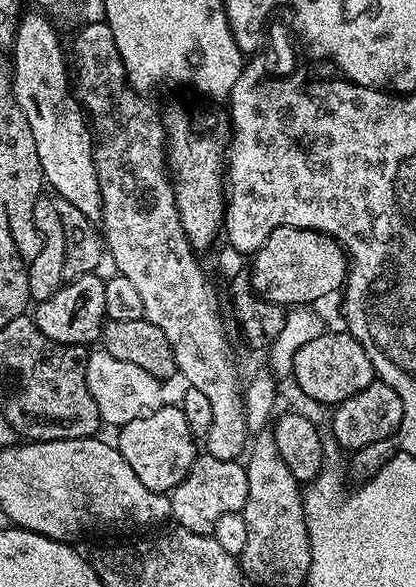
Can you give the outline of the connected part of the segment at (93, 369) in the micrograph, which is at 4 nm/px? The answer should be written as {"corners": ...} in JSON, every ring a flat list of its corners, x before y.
{"corners":[[97,348,85,360,87,388,91,388,91,397,99,407,99,416,106,427,120,428,131,420,139,420,143,416,151,416,159,407,166,405,165,390,162,379,151,376,151,372,143,372,139,364,131,364,127,360,119,360,111,356,104,348]]}

